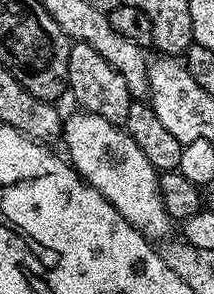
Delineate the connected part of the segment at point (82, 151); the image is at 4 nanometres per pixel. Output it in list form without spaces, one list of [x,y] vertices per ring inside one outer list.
[[[76,113],[63,122],[64,153],[73,169],[132,225],[141,220],[141,214],[155,212],[155,204],[161,202],[157,192],[158,173],[147,156],[139,152],[139,144],[118,125],[102,122],[94,114]]]

